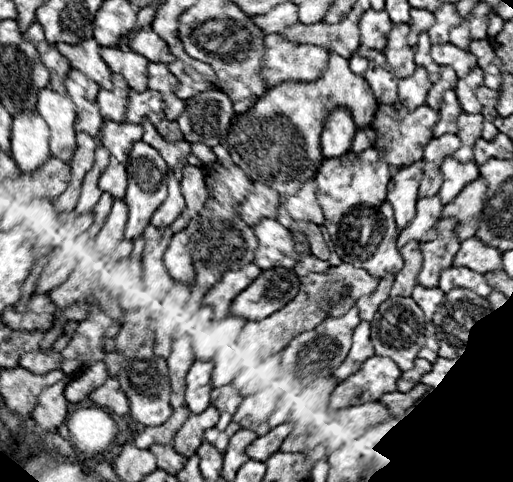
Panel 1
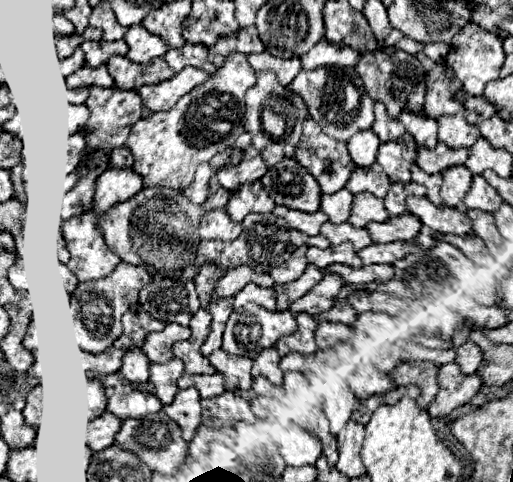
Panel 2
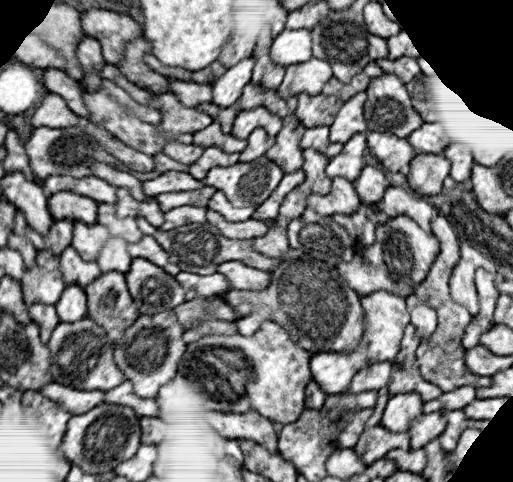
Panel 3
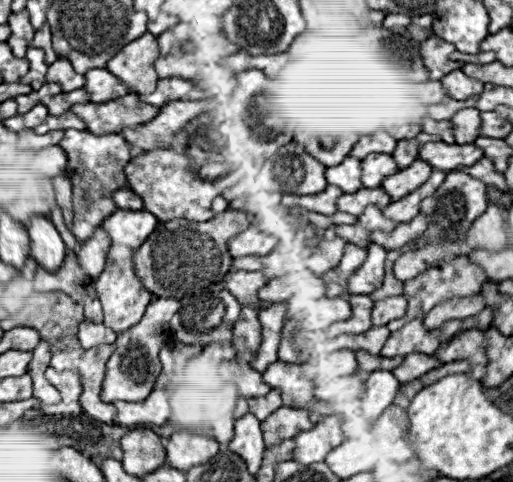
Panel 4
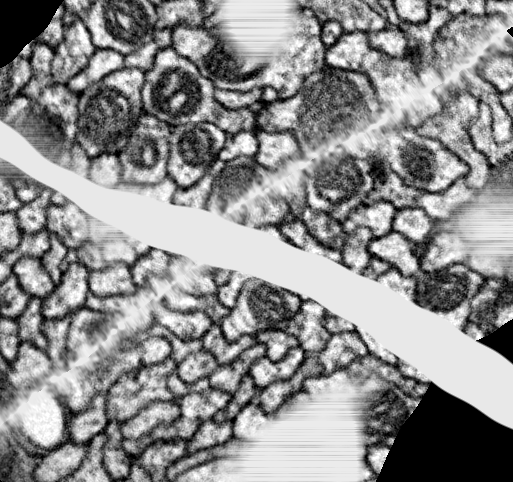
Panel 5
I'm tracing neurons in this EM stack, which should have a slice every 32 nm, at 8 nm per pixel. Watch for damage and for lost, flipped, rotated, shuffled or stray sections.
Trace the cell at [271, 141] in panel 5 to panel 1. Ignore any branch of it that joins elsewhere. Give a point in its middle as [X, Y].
[262, 204]

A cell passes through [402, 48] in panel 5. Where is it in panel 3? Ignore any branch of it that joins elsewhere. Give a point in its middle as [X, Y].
[378, 375]

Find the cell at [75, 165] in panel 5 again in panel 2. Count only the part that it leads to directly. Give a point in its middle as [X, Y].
[382, 125]

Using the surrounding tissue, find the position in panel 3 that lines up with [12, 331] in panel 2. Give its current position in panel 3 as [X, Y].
[447, 269]

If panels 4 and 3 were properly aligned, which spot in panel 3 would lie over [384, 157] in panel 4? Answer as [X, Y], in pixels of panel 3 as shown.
[77, 246]

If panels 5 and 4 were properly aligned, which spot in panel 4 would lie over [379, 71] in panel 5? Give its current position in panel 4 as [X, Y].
[122, 267]

